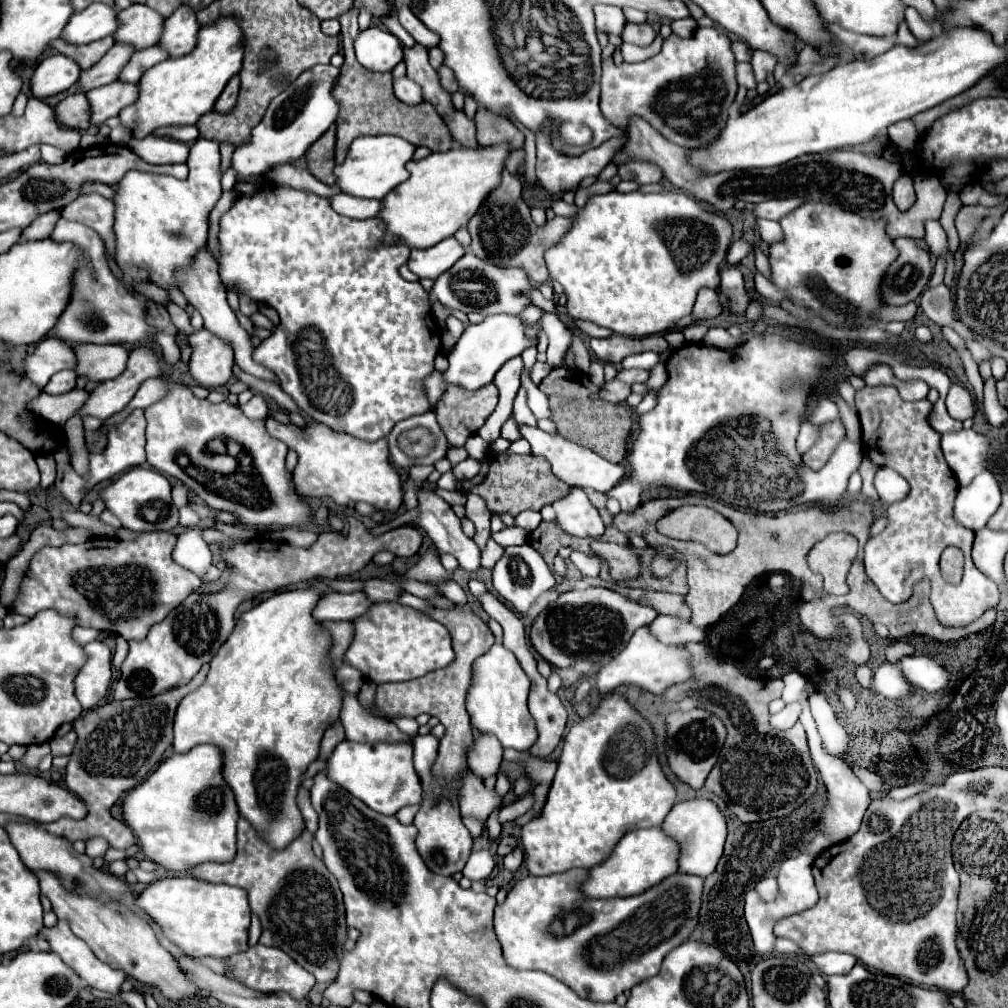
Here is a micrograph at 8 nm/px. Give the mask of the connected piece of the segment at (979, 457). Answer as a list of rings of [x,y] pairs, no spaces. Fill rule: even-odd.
[[[960,429],[942,435],[944,457],[960,485],[970,485],[978,473],[978,467],[988,465],[988,447],[990,441],[972,429]]]

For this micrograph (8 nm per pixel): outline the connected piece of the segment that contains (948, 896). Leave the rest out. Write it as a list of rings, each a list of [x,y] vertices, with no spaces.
[[[934,785],[930,791],[904,801],[886,799],[872,803],[860,831],[828,849],[836,851],[834,857],[824,853],[816,859],[814,879],[820,901],[808,911],[780,919],[774,925],[774,935],[794,941],[808,955],[824,951],[850,953],[872,971],[894,975],[922,987],[938,987],[948,993],[962,991],[968,975],[956,949],[956,897],[960,877],[952,861],[952,839],[960,823],[954,799],[942,785]]]

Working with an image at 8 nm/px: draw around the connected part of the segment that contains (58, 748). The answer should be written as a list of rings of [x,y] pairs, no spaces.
[[[70,731],[66,737],[60,737],[56,741],[52,741],[52,755],[70,755],[74,745],[76,745],[76,731]]]

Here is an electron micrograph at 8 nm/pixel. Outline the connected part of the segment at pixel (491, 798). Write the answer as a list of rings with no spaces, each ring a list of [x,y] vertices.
[[[472,771],[462,774],[461,783],[462,790],[458,790],[458,802],[462,815],[476,817],[482,821],[482,825],[486,825],[486,819],[492,809],[500,805],[500,797],[496,795],[496,791],[488,791]]]

